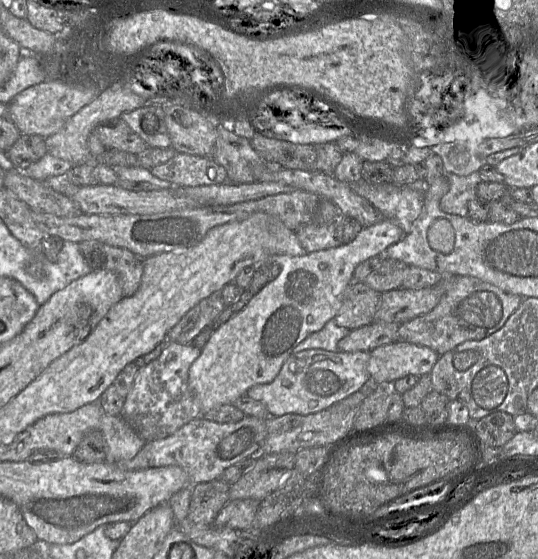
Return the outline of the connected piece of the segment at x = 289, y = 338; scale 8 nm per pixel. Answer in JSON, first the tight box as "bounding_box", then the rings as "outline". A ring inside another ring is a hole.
{"bounding_box":[189,219,405,413],"outline":[[[384,219],[377,224],[364,227],[352,242],[338,247],[300,256],[273,255],[272,261],[281,266],[279,275],[255,294],[241,311],[213,332],[189,369],[189,385],[195,393],[202,413],[221,405],[232,405],[237,398],[246,395],[249,388],[272,382],[283,363],[293,353],[293,349],[335,318],[341,308],[344,291],[354,281],[355,268],[373,256],[384,255],[386,250],[399,242],[404,235],[405,232],[400,226]]]}

